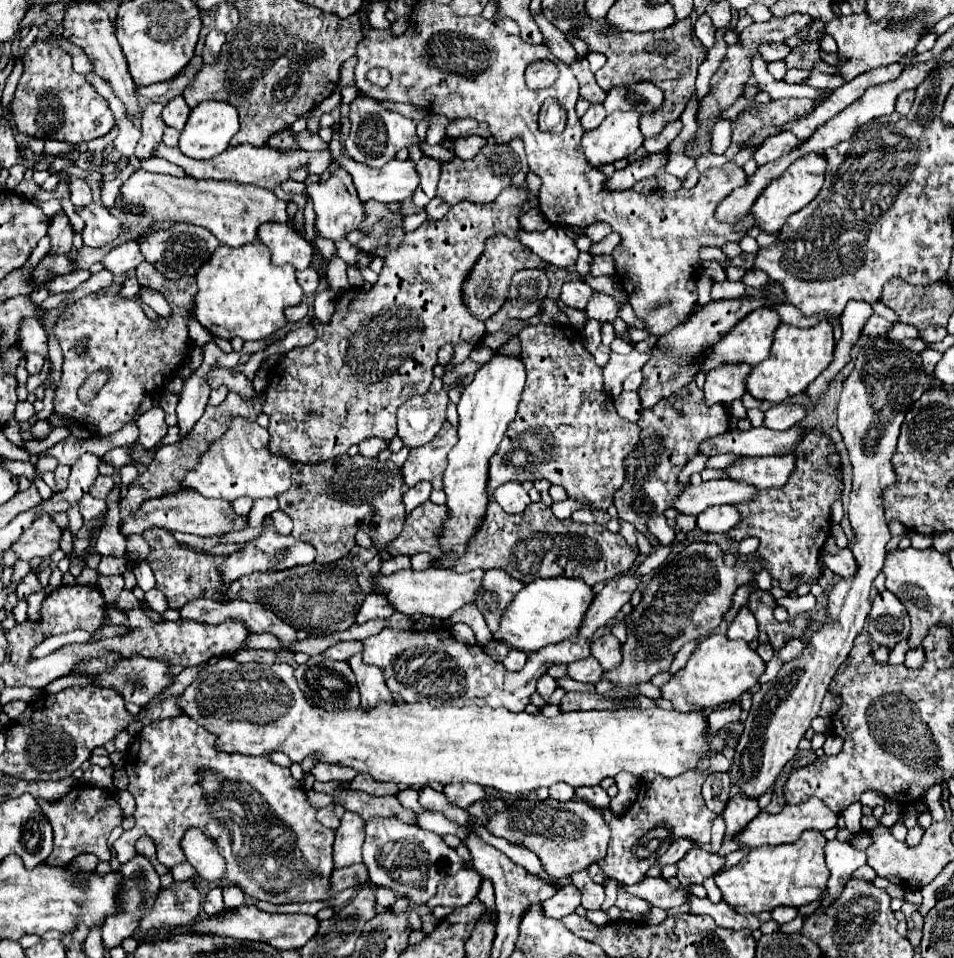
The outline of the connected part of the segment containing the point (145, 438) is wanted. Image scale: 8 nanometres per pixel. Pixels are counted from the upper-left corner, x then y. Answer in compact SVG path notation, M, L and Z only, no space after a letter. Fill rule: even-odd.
M154 407L138 417L138 427L140 427L138 443L142 443L142 447L152 449L156 443L162 441L162 437L168 431L168 425L164 423L164 415L166 413L160 407Z

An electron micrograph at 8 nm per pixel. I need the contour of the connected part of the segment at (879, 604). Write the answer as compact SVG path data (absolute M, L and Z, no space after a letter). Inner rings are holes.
M882 591L874 597L868 617L868 633L872 641L890 649L910 633L908 613L894 593Z

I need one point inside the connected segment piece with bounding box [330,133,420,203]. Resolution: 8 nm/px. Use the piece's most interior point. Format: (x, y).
(396, 181)

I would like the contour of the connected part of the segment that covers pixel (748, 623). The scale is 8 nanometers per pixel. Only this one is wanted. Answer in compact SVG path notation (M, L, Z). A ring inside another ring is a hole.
M748 605L740 607L740 611L734 617L734 621L730 623L726 635L730 639L744 639L746 643L750 643L752 639L758 637L758 625L756 625L756 619L754 619L752 611L748 609Z

